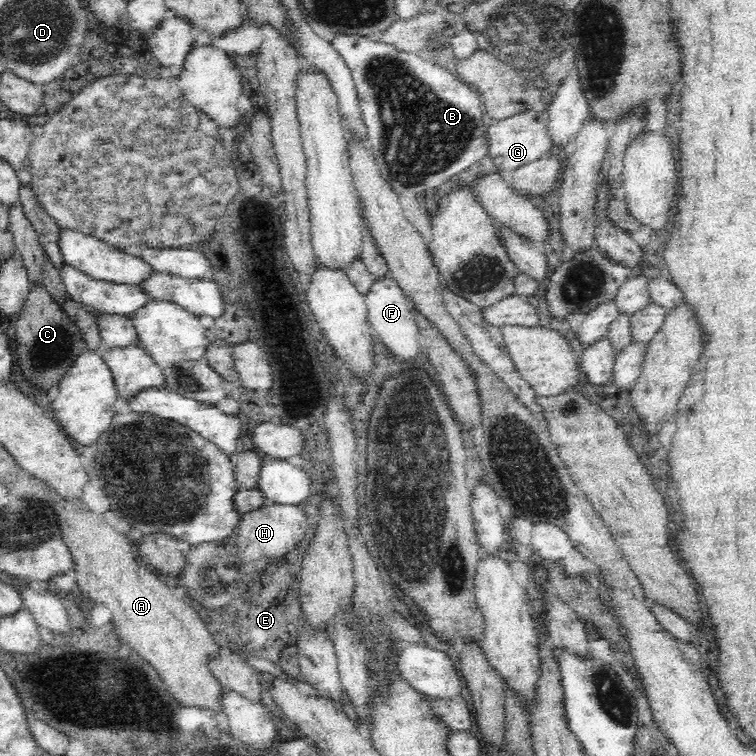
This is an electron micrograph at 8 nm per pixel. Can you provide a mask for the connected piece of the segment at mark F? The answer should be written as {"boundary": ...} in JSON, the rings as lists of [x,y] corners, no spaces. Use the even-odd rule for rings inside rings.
{"boundary":[[[384,274],[375,276],[371,289],[365,294],[368,322],[377,331],[377,336],[390,354],[398,356],[404,362],[418,358],[423,348],[419,344],[418,327],[413,317],[412,297],[398,286],[395,278]]]}

